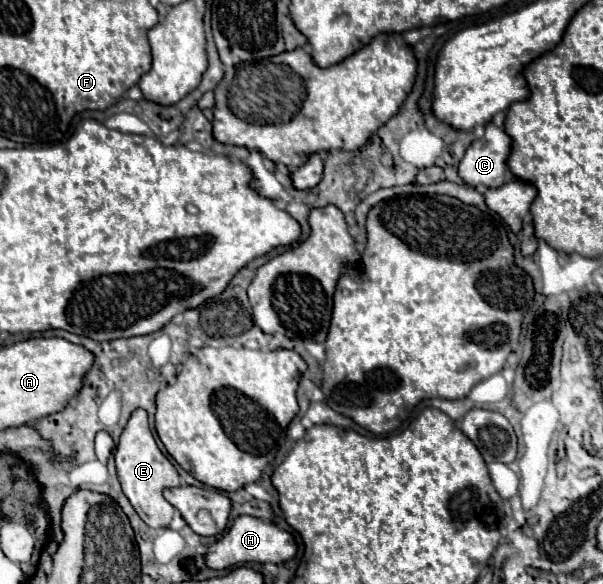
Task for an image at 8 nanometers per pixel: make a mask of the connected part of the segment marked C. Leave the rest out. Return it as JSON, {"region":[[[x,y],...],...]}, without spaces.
{"region":[[[488,122],[486,134],[474,140],[460,160],[458,174],[470,186],[500,188],[514,177],[506,165],[512,138],[504,128]]]}

